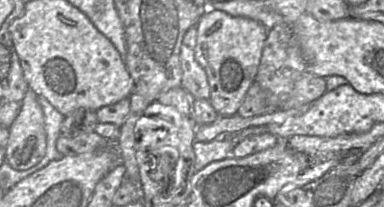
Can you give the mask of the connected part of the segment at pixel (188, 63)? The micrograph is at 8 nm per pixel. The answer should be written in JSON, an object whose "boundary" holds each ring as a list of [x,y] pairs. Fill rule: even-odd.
{"boundary":[[[191,27],[185,33],[180,51],[182,69],[181,86],[191,98],[210,100],[210,86],[205,70],[195,60],[197,27]]]}

